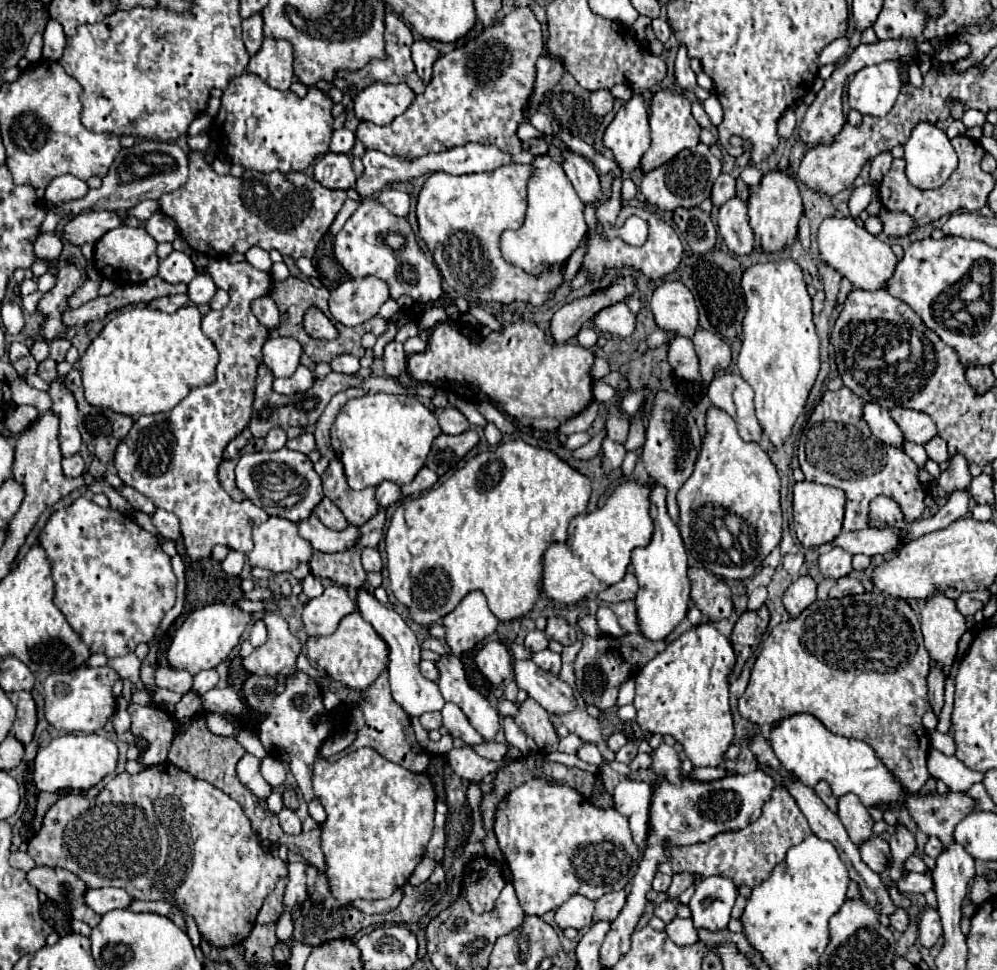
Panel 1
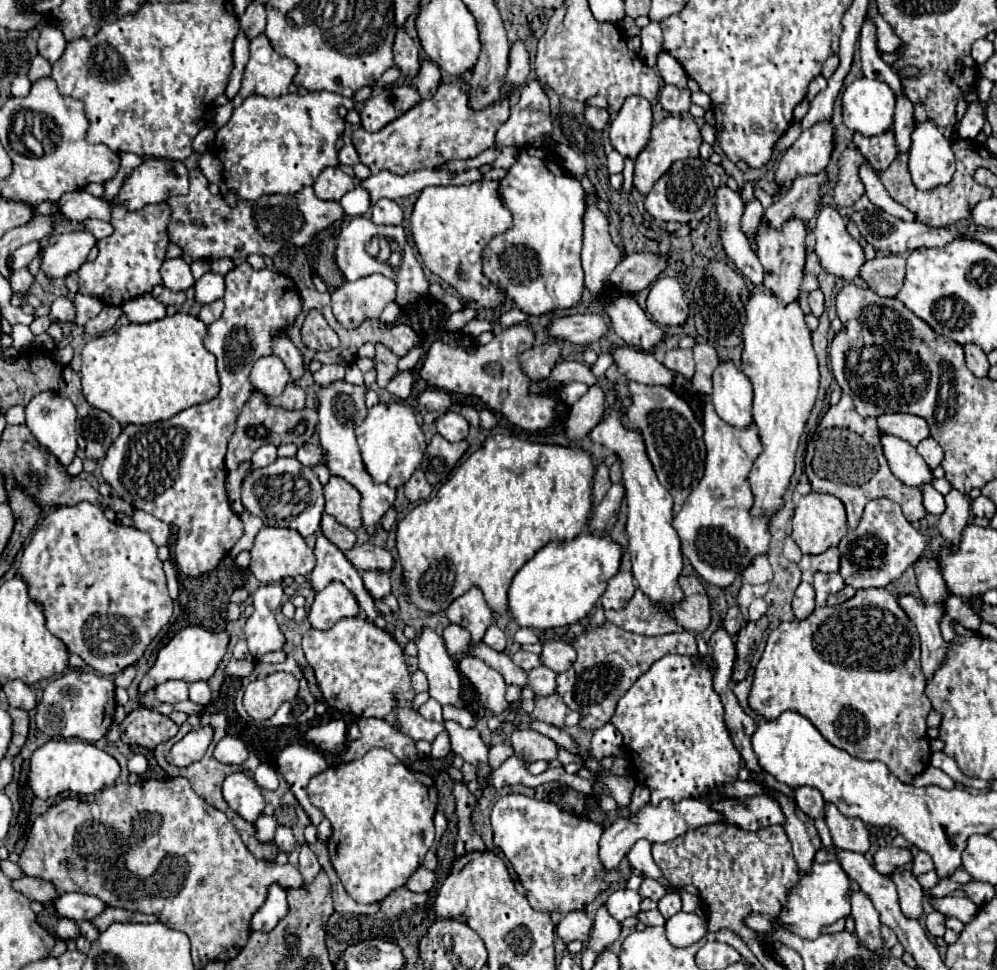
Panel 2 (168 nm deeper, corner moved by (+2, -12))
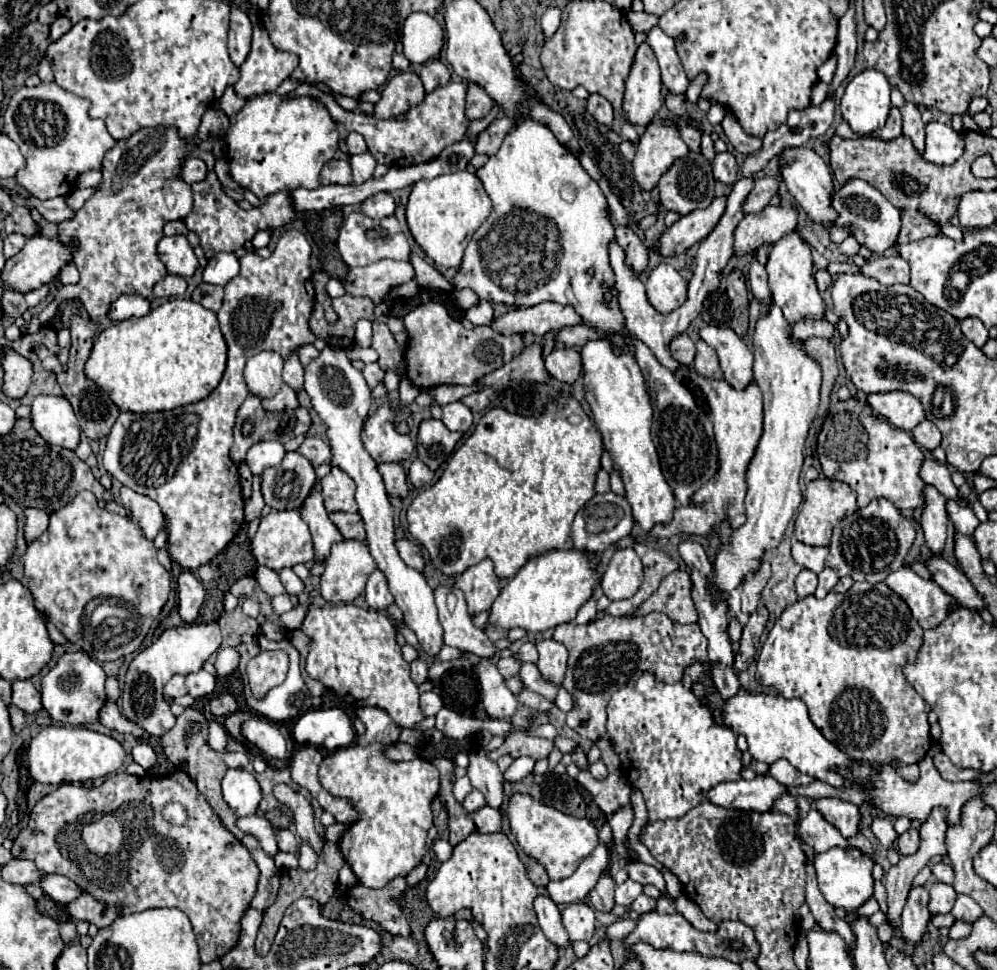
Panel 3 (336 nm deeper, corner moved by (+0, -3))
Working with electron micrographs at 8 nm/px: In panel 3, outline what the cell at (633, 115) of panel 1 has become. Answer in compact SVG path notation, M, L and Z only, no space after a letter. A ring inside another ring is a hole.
M643 42L633 58L631 72L625 80L623 110L637 126L647 126L663 104L661 74L657 58L647 42Z

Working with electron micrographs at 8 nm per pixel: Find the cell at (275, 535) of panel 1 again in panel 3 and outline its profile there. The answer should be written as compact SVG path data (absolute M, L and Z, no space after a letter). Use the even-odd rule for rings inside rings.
M273 510L265 518L261 518L257 534L251 540L251 550L257 564L265 564L277 572L295 564L305 564L309 560L315 560L311 532L307 528L307 522L299 516L297 510Z

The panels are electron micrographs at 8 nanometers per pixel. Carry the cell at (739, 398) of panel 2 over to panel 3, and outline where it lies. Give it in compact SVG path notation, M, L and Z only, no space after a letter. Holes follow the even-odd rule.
M707 326L699 330L699 336L715 348L719 356L721 370L725 374L725 380L741 390L753 380L753 354L745 346L745 342L731 330L723 326Z

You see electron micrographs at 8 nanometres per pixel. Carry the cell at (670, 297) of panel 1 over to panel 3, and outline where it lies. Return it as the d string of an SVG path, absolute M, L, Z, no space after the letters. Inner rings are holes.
M661 262L651 270L647 282L647 298L655 310L669 314L687 300L687 280L671 264Z

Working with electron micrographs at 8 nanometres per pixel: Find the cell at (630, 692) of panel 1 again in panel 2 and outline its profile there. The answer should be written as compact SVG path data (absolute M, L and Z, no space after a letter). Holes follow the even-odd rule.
M605 723L601 729L593 733L591 755L595 759L603 759L607 755L619 755L621 751L623 751L623 735L611 723Z

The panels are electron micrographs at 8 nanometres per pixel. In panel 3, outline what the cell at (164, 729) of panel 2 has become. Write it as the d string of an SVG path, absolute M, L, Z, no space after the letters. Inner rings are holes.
M185 624L179 628L165 630L153 644L141 650L129 664L125 672L123 686L123 716L141 728L145 728L151 736L161 736L175 726L175 716L171 714L169 704L163 698L163 684L173 674L191 674L197 672L203 662L217 652L221 644L219 626L213 624Z

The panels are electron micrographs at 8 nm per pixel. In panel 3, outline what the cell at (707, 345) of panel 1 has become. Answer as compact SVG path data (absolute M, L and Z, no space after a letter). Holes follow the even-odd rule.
M697 340L697 356L695 356L695 372L703 378L723 378L723 372L719 370L717 354L711 346L707 346L703 340Z

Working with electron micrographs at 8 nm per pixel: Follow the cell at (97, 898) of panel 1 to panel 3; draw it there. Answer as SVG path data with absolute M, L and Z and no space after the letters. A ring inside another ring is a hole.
M45 874L39 884L41 884L43 892L59 904L69 904L71 900L75 900L81 894L81 888L61 874Z

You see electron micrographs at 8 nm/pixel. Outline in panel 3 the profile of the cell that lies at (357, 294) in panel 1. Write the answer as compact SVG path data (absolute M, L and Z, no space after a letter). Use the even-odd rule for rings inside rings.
M379 260L369 266L349 270L345 278L345 290L353 296L369 296L373 302L381 302L389 288L409 282L415 276L413 266L403 260Z

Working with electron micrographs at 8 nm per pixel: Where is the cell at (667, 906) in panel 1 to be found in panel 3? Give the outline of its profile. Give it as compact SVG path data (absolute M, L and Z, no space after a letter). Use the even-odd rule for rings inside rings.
M639 894L639 896L635 898L635 902L631 904L631 908L633 908L637 914L647 914L647 912L655 910L655 900L649 898L649 896L645 896L645 894Z

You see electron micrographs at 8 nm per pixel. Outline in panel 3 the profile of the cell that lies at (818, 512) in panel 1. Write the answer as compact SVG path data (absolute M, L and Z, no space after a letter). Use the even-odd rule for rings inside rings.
M815 478L807 484L803 506L795 518L795 538L809 546L829 546L833 526L857 510L857 498L851 486L833 478Z

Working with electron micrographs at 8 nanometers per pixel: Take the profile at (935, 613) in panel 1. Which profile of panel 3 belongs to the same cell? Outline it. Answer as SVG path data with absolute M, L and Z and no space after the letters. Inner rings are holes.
M927 486L923 488L923 516L921 516L921 526L923 526L923 534L927 540L927 546L931 550L931 554L941 554L943 546L945 546L945 538L947 538L947 500L943 498L943 494L939 494L939 490L935 490L935 486Z

